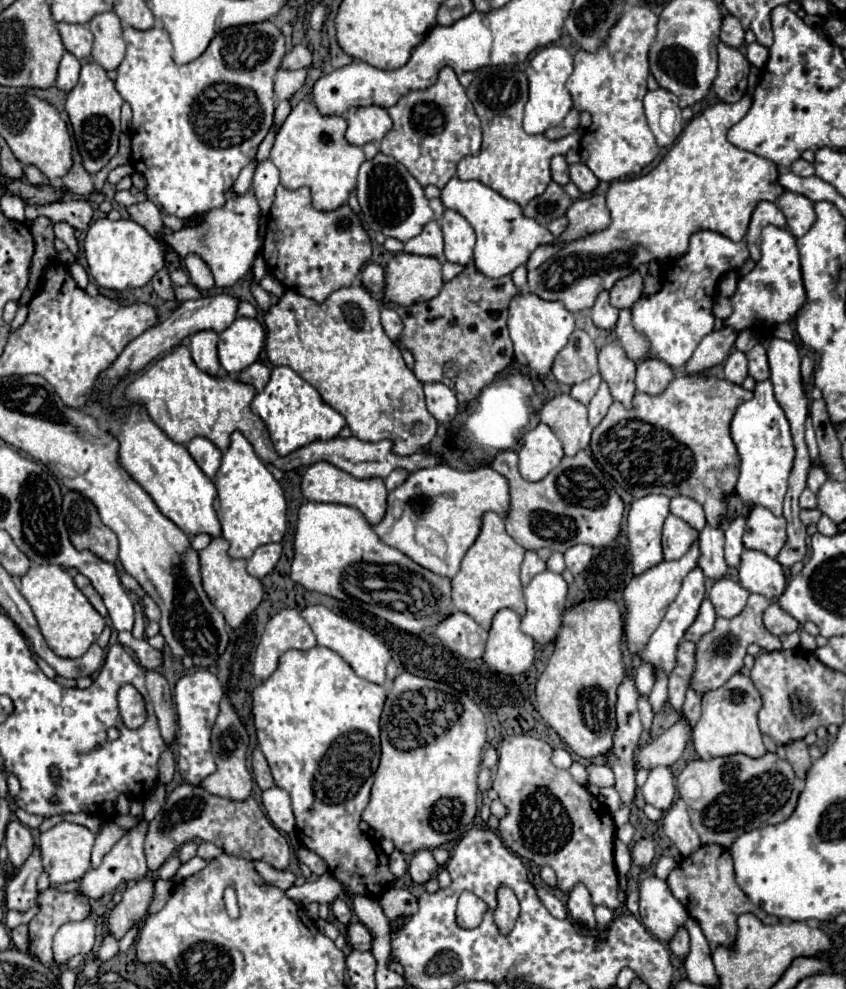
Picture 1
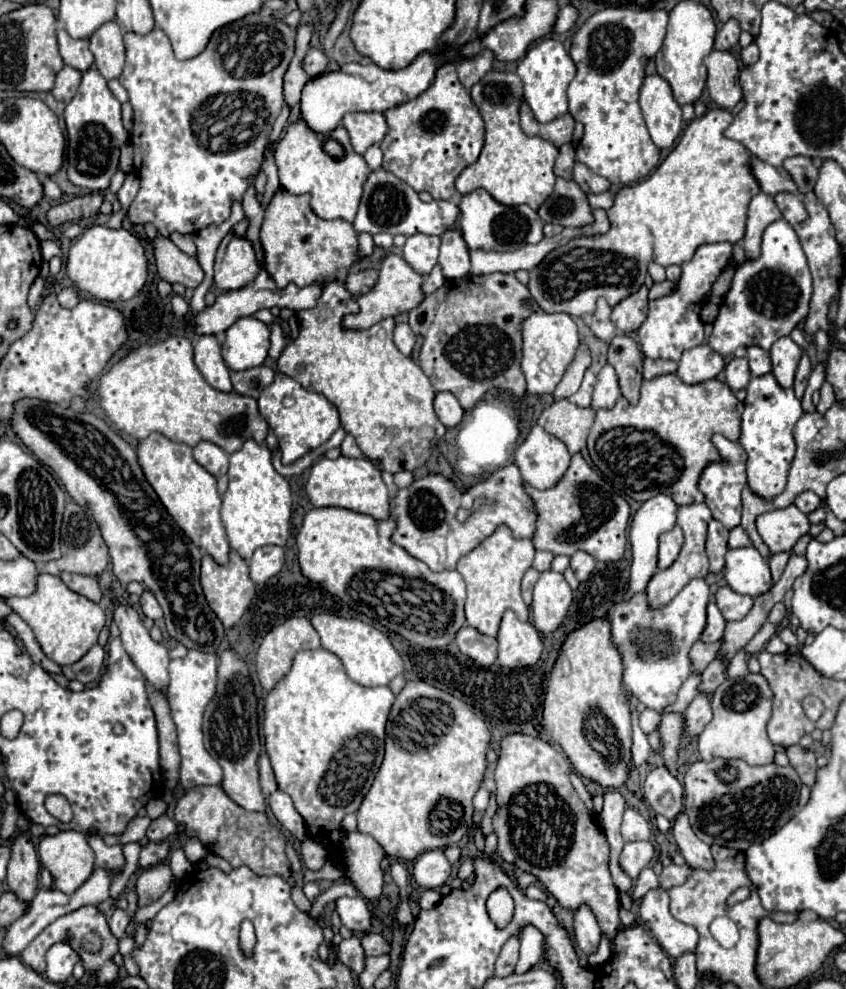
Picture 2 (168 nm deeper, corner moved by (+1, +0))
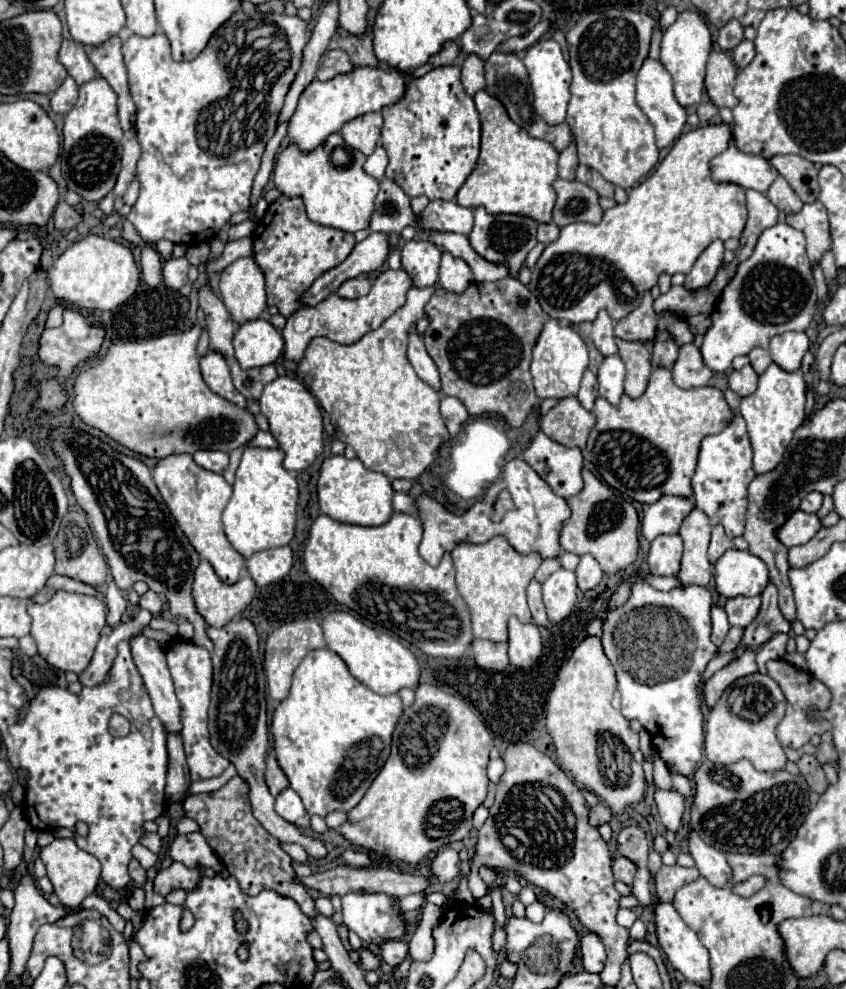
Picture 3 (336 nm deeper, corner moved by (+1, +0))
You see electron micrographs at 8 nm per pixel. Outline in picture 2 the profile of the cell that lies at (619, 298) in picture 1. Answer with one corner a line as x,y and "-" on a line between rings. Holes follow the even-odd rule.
643,286
635,296
629,296
627,300
619,302
613,308
611,320
617,330
621,332
635,332
647,318
649,306
647,306
647,286

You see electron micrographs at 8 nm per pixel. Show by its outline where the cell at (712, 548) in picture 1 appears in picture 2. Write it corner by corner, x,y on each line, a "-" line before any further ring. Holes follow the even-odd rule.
717,520
709,522
709,532
707,532
707,556
711,564
711,572
717,574
725,566
725,552
727,552
727,538
729,530
723,528

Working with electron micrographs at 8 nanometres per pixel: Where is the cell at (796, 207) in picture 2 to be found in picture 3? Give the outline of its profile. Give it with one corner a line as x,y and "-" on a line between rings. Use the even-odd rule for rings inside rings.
779,176
771,188
767,190
767,198
785,214
791,212
799,212
799,208
803,208
803,202
799,200
799,196
795,194
795,190
787,184
787,180
783,176

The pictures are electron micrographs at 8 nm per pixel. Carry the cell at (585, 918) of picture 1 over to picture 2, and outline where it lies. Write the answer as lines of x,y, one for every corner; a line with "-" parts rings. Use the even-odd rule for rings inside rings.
583,906
575,912
575,940
577,946
583,950
583,954
593,954
599,948
601,940
601,928
593,916
593,912

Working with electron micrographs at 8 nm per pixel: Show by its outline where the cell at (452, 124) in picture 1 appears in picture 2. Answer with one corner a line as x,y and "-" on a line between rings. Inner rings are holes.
441,64
431,86
415,100
387,110
385,120
389,132
381,142
383,168
407,182
415,192
425,190
435,200
449,200
457,192
455,178
479,158
485,136
479,108
459,82
455,64

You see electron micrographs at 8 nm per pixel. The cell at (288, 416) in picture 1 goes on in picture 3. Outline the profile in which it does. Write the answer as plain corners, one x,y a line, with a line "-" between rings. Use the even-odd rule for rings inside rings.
279,376
265,386
259,398
261,414
269,420
269,430
285,452
283,466
287,470
305,470
323,452
323,414
313,394
295,378

